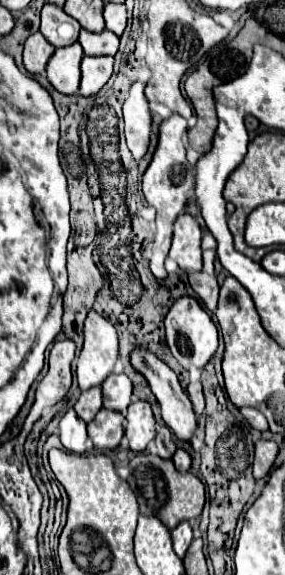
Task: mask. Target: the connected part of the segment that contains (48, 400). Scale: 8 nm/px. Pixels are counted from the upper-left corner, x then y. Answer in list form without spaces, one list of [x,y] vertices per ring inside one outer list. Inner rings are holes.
[[[62,340],[52,346],[48,374],[38,382],[36,398],[30,408],[30,414],[26,416],[24,426],[30,428],[42,416],[44,408],[54,406],[58,400],[62,400],[66,396],[66,392],[72,384],[70,366],[74,360],[74,352],[76,352],[76,346],[72,340]]]

